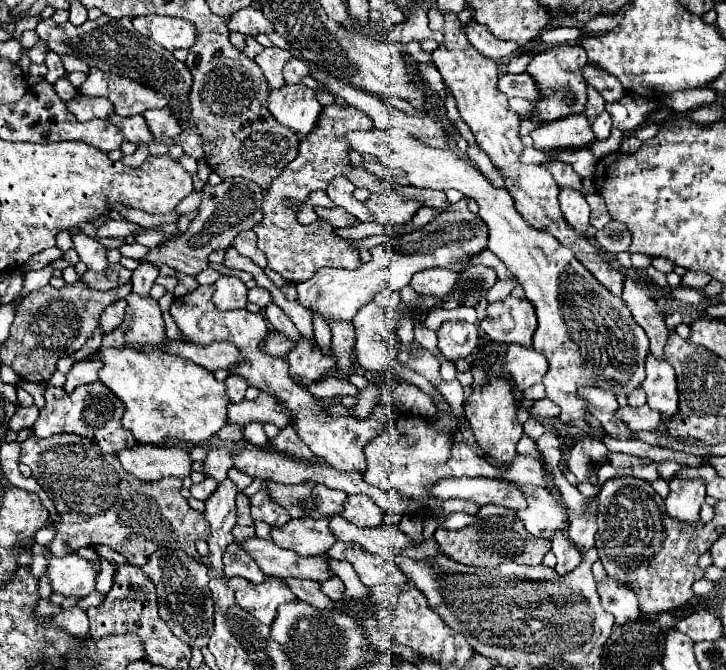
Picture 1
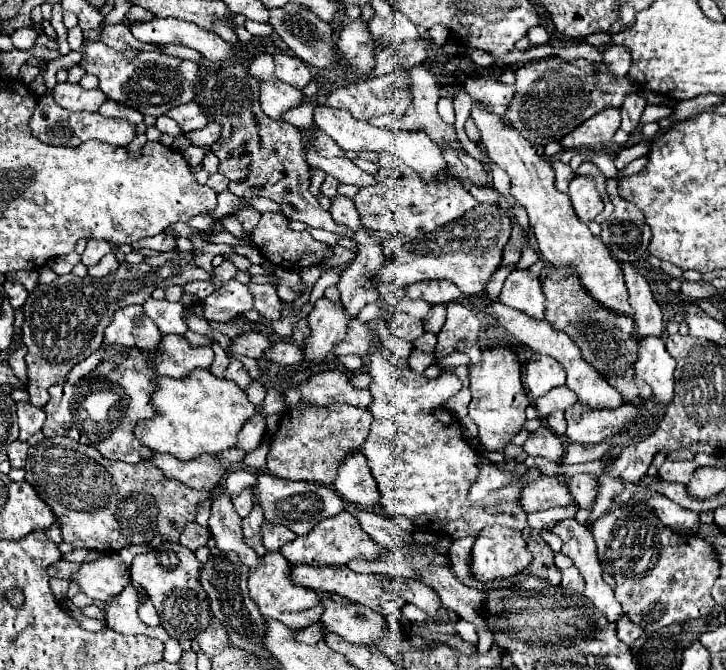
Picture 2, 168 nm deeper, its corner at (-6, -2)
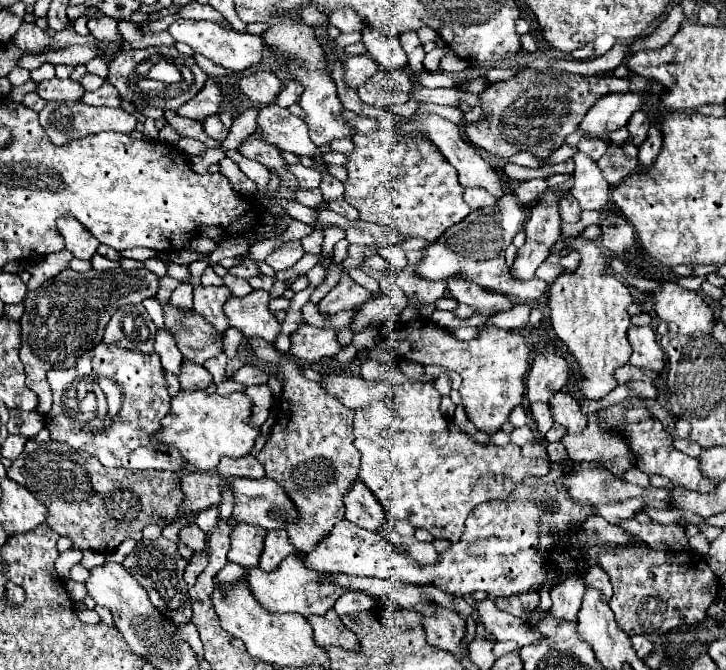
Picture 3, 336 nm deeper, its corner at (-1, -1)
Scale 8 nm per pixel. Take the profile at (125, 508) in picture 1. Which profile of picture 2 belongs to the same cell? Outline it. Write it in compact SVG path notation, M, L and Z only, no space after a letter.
M45 437L41 443L29 447L25 463L25 481L35 487L39 497L53 509L57 515L63 541L73 549L95 549L101 553L113 553L129 545L143 545L157 535L167 537L169 541L179 541L183 527L189 521L195 521L197 507L211 499L209 491L197 491L183 485L177 479L169 479L155 467L151 461L137 465L127 465L119 461L109 461L95 451L95 447L75 443L73 439L63 437Z

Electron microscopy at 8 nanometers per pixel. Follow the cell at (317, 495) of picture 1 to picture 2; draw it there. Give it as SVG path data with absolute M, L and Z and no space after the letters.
M261 473L257 477L257 485L253 487L253 499L263 507L267 523L285 525L297 535L307 535L319 521L339 515L345 509L343 499L339 499L339 495L335 495L331 487L323 487L317 483L293 483L273 477L269 473Z

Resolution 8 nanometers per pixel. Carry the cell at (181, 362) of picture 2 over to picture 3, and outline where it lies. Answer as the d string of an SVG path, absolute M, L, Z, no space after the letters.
M184 360L182 370L178 374L178 382L180 382L180 388L184 390L204 390L212 382L212 378L210 378L210 372L202 364Z

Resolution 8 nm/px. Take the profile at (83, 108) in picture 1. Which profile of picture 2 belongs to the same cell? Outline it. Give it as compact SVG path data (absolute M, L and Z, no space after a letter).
M57 83L51 91L55 101L69 111L97 111L107 99L101 89L83 89L79 83Z

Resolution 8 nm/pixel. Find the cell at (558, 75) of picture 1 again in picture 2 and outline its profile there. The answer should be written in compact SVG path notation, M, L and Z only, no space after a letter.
M543 59L529 65L523 65L515 71L515 95L507 107L507 113L503 115L503 123L517 129L531 145L547 145L551 141L563 139L563 135L571 133L575 127L579 127L589 117L597 115L599 111L607 107L621 107L623 99L629 93L637 93L639 85L629 77L611 77L607 67L603 63L591 63L587 59L575 59L573 63L567 63L563 59Z

